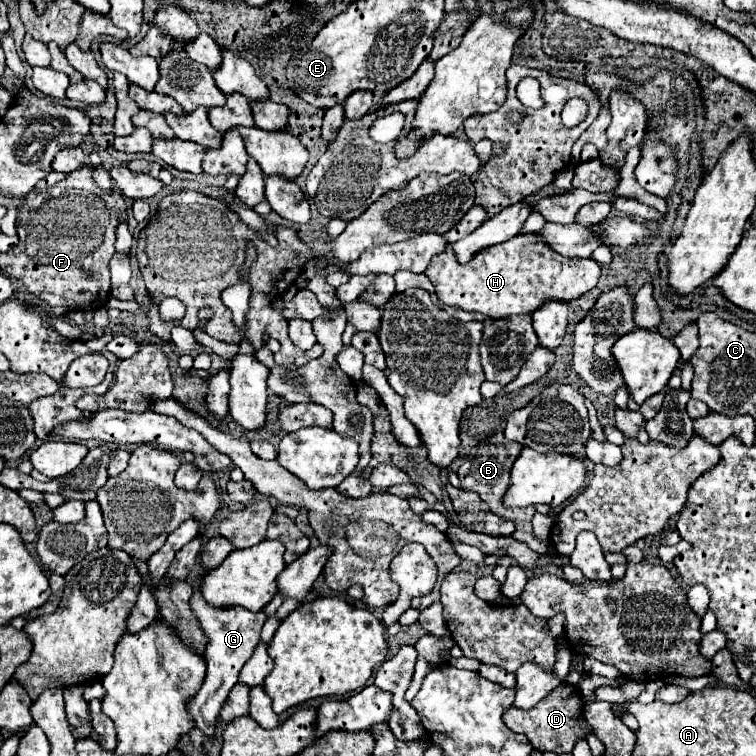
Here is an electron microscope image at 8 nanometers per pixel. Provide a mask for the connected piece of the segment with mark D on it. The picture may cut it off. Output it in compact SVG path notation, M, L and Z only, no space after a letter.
M567 682L553 688L545 696L545 700L541 700L541 704L533 706L531 710L521 710L517 706L511 706L503 714L505 724L517 734L525 734L535 750L539 750L539 752L555 752L555 754L571 752L577 740L587 738L593 732L593 728L583 728L579 724L581 718L583 718L583 696L581 696L577 686L571 686Z

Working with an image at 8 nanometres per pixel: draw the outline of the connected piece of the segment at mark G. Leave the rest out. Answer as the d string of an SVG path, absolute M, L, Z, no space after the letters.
M201 578L197 580L197 584L193 588L195 592L193 592L191 608L193 608L195 616L201 622L201 628L205 630L205 636L209 638L209 644L205 648L207 676L205 676L205 682L199 688L197 696L193 696L193 700L189 700L187 710L189 710L191 718L193 718L193 724L207 738L213 740L219 710L221 710L225 698L229 696L231 688L237 684L243 664L251 658L255 646L259 644L259 634L261 634L261 628L265 624L265 614L263 612L245 612L243 608L209 608L209 604L205 604L205 600L201 600L199 584L201 584Z

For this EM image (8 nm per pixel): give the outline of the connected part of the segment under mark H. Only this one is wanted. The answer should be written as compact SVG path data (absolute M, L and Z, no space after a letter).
M519 234L509 242L485 248L485 252L473 256L473 260L465 266L457 264L457 258L447 246L441 256L431 260L425 274L433 282L435 292L443 304L461 308L465 312L481 312L487 318L501 320L513 314L533 314L549 300L577 300L597 286L601 268L591 258L577 262L553 252L535 234Z

